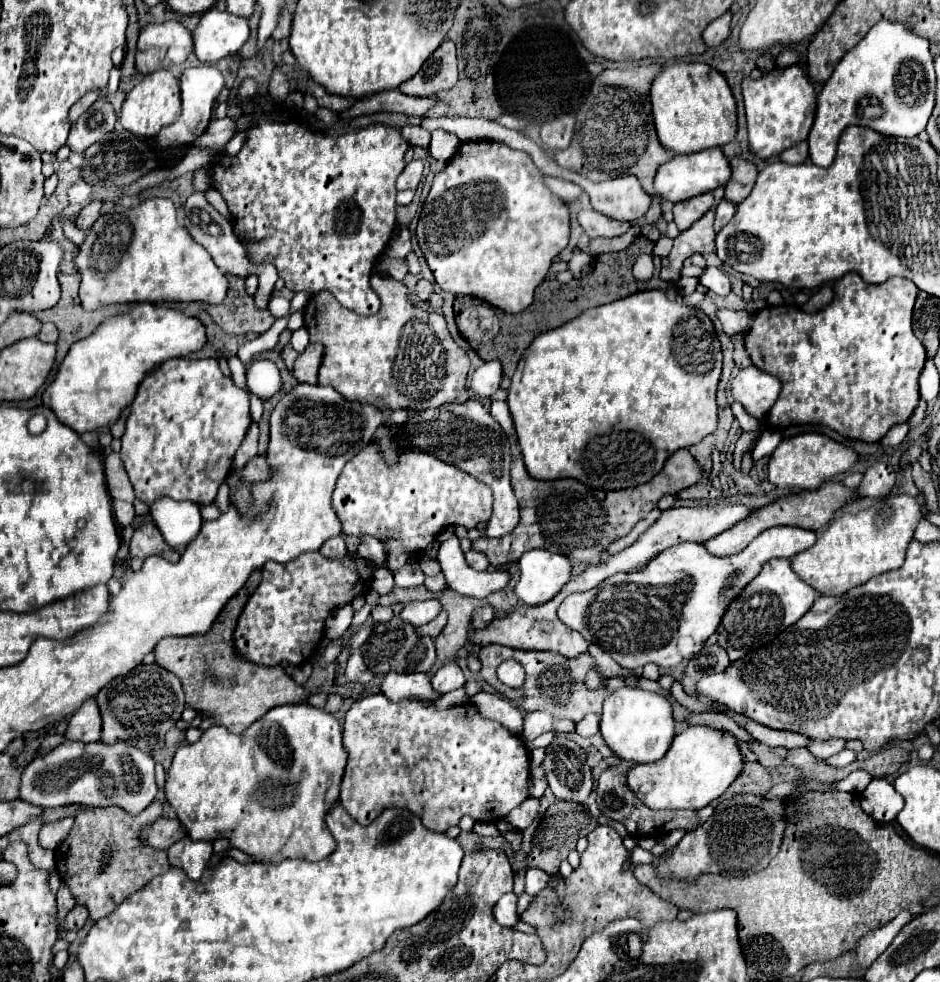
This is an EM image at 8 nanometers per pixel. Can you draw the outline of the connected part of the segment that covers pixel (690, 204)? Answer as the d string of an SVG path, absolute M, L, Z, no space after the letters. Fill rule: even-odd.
M705 192L701 196L693 196L693 200L683 200L673 206L675 224L679 230L689 228L689 224L697 222L709 208L713 206L713 194Z

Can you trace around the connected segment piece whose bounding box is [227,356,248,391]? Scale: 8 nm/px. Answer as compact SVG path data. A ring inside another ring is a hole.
M236 356L228 358L227 362L232 373L231 378L235 385L248 391L245 378L245 365Z

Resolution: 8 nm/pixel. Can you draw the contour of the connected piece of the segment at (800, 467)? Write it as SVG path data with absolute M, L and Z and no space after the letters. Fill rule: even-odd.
M799 434L795 438L783 440L775 448L769 460L767 478L771 484L779 488L791 488L793 492L805 492L805 490L815 490L823 482L831 480L833 476L847 472L849 468L853 468L857 460L859 460L859 454L853 448L843 446L825 434Z

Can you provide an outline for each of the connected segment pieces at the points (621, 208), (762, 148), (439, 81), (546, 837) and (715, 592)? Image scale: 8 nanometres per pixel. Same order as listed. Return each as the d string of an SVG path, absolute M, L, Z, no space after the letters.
M537 156L537 166L539 166L541 172L545 172L545 174L567 178L567 180L579 184L581 188L585 188L587 194L589 194L589 198L591 198L591 206L593 206L597 212L601 212L601 214L605 214L605 216L609 216L609 218L613 218L613 220L635 222L637 218L641 218L641 216L649 210L651 196L641 188L639 180L637 180L635 176L621 176L621 178L613 178L613 180L605 180L605 182L597 182L597 184L595 184L595 182L585 180L583 176L577 176L577 174L573 174L573 172L565 172L565 170L557 168L557 164L553 164L553 162L547 160L545 156L541 156L541 158Z
M789 66L783 72L773 70L771 74L759 80L743 78L741 88L747 114L751 154L767 160L807 140L807 134L815 120L815 90L799 66Z
M445 40L399 90L409 96L433 96L441 90L451 90L457 82L457 54L453 40Z
M555 802L555 804L551 804L547 808L545 816L539 822L539 828L533 834L531 852L525 858L527 866L529 868L539 868L547 874L557 874L561 860L565 860L567 854L575 848L577 840L587 836L595 826L597 826L597 820L589 814L589 810L585 806L573 804L573 802Z
M775 526L761 532L743 552L727 558L711 556L703 544L691 544L691 542L677 544L673 548L659 552L655 558L647 560L645 566L635 572L619 572L615 576L609 576L589 592L569 594L561 602L557 616L569 628L583 634L583 638L589 644L597 644L599 648L605 648L605 652L611 654L613 660L627 670L641 668L647 662L655 662L657 666L671 668L683 660L691 660L697 652L701 652L707 638L717 632L729 604L757 576L757 572L761 572L765 562L769 562L771 558L791 558L801 550L813 546L815 540L817 536L813 530L803 530L797 526Z

